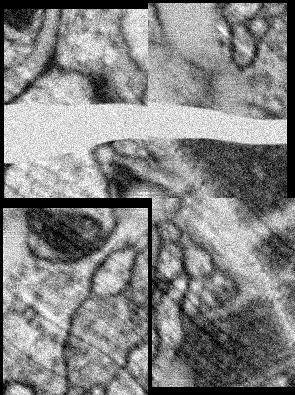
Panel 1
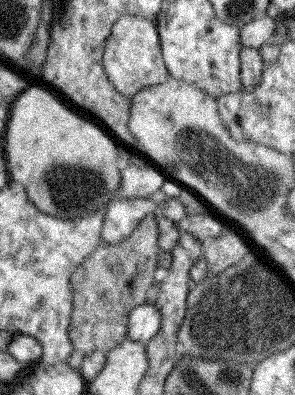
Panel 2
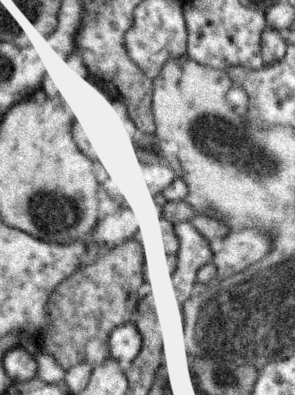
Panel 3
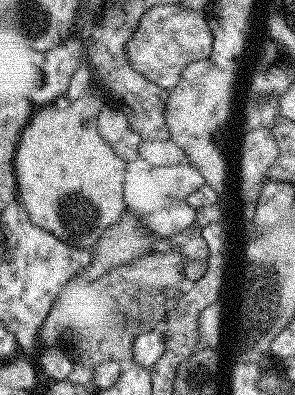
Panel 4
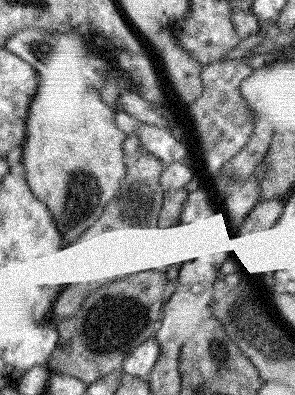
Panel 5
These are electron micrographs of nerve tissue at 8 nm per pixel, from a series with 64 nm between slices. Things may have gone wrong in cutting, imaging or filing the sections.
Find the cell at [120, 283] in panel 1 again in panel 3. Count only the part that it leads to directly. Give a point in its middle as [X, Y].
[115, 230]

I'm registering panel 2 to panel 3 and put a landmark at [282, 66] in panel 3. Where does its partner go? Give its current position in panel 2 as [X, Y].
[263, 82]

